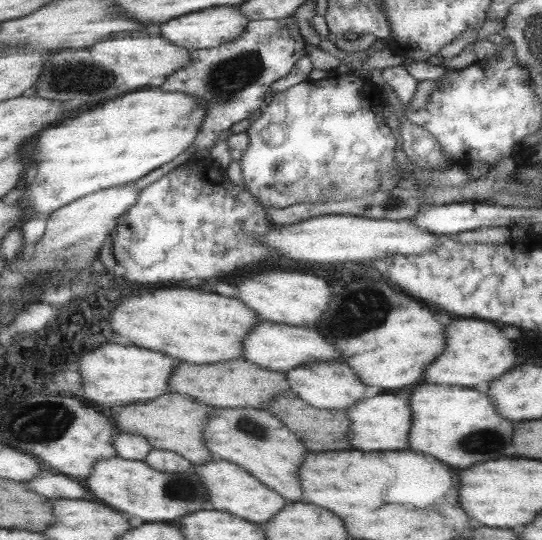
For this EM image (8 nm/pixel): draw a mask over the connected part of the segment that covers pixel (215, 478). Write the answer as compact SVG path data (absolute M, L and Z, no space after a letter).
M229 460L208 461L198 465L198 474L204 480L204 486L208 488L208 494L212 496L216 510L226 510L236 516L244 516L252 522L270 522L276 514L280 514L286 506L286 498L280 496L276 490L268 488L255 473L250 472L240 464L234 464Z

